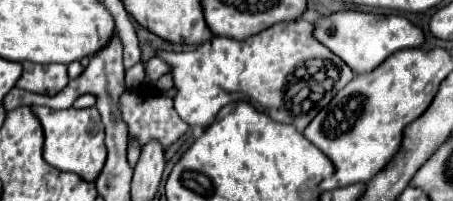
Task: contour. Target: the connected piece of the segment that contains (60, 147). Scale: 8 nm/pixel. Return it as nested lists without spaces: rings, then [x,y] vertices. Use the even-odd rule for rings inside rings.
[[[31,107],[31,111],[37,115],[37,119],[43,125],[43,131],[45,131],[43,157],[49,161],[49,165],[61,171],[77,173],[85,181],[95,181],[107,157],[105,129],[101,125],[101,115],[97,113],[97,109],[95,107],[87,107],[87,109],[69,107],[63,111],[53,111],[49,107]]]

